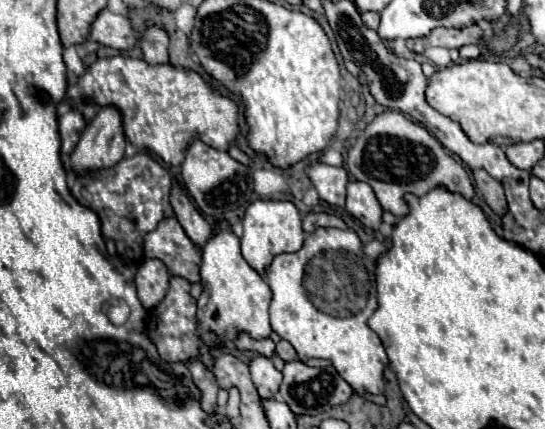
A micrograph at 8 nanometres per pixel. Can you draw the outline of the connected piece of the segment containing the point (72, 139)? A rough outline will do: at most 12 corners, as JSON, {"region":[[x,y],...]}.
{"region":[[77,110],[59,118],[61,154],[73,152],[85,122]]}

